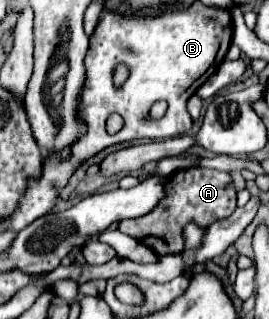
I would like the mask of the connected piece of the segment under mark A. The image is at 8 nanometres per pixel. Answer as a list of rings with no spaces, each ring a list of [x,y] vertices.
[[[177,171],[171,179],[171,195],[155,207],[155,211],[147,213],[139,219],[125,219],[117,227],[121,233],[141,241],[157,255],[175,255],[183,251],[185,237],[183,227],[187,223],[195,223],[199,227],[209,227],[217,219],[229,217],[237,207],[235,187],[231,185],[231,175],[225,171]]]

